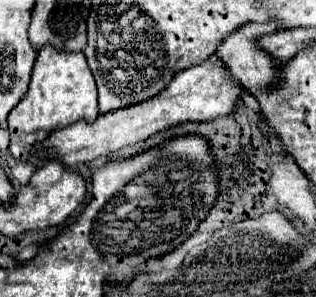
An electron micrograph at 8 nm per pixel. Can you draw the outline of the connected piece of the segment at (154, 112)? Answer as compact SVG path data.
M204 61L202 65L194 65L182 73L176 73L170 85L158 93L158 97L150 97L138 105L130 105L126 109L116 109L104 115L98 115L94 123L78 121L68 125L66 129L58 129L50 133L50 137L42 143L54 157L58 157L66 167L74 167L78 163L94 161L102 155L110 155L120 151L122 147L134 145L150 135L180 125L184 121L210 121L216 117L230 115L240 99L242 87L234 81L234 77L226 71L222 61Z

